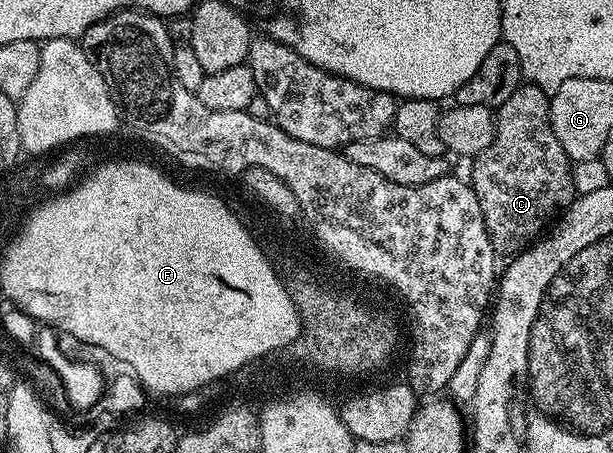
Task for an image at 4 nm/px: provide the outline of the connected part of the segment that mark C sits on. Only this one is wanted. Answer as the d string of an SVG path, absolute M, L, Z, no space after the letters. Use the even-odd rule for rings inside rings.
M521 84L520 88L514 91L514 95L510 95L510 99L506 99L506 103L502 103L499 109L495 110L496 138L492 140L490 147L486 147L486 151L479 153L471 162L470 184L478 195L482 219L497 254L523 253L549 228L547 225L552 220L553 224L565 209L572 206L578 196L572 178L573 162L566 155L562 143L558 143L558 135L554 135L552 117L548 114L549 104L550 97L545 90L536 85Z

